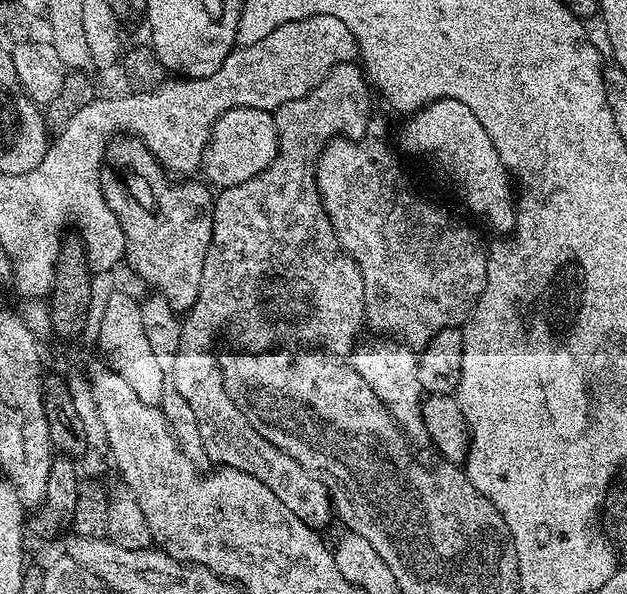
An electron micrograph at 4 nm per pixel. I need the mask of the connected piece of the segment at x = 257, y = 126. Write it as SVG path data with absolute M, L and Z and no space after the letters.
M233 108L210 127L200 172L206 175L205 183L215 189L240 186L240 182L248 182L248 178L264 171L277 153L278 131L273 115L265 108Z

